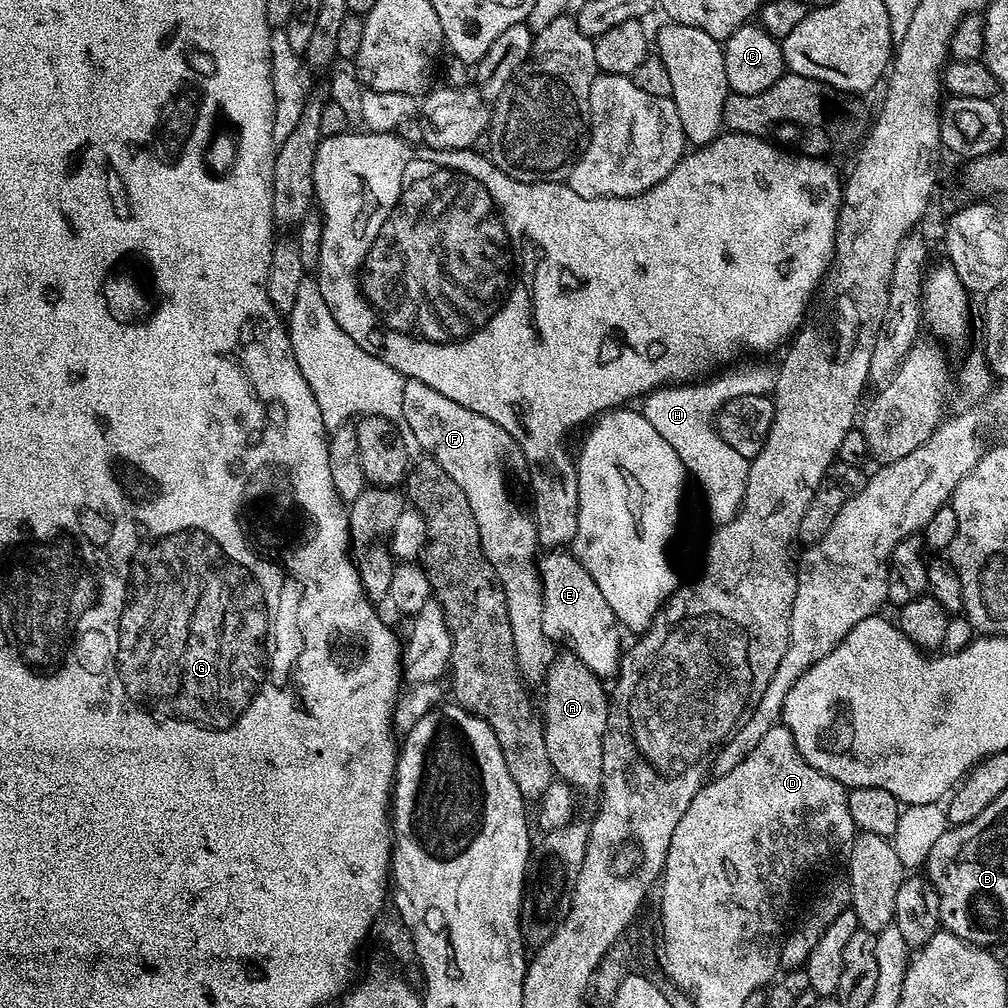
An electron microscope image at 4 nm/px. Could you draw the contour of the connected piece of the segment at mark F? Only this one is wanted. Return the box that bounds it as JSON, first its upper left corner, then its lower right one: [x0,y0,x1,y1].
[402,379,550,686]

